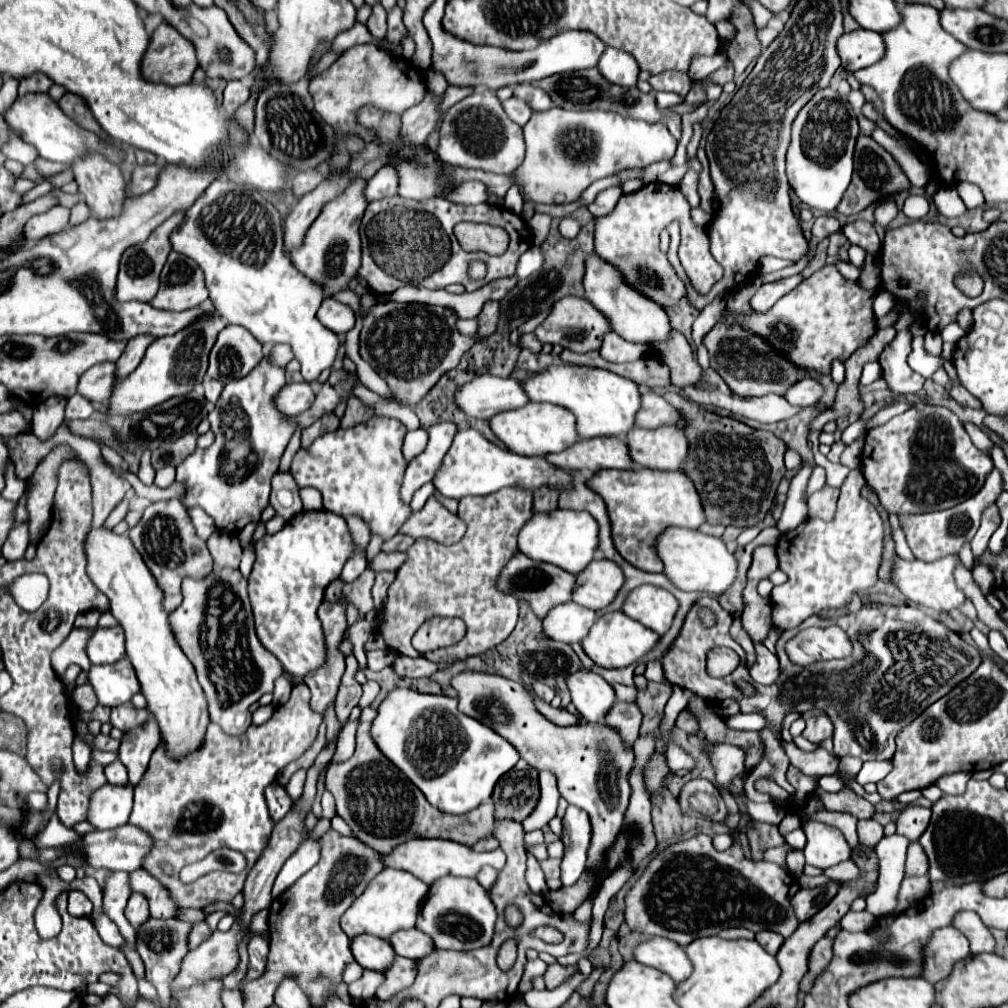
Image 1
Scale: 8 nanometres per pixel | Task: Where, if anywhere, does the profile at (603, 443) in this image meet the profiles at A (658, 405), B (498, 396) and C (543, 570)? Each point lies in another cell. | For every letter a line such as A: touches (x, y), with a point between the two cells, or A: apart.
A: apart
B: apart
C: apart

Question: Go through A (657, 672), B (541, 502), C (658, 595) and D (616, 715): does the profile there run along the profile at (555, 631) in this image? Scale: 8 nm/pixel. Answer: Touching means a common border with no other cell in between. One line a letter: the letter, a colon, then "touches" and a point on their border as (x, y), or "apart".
A: apart
B: apart
C: apart
D: apart

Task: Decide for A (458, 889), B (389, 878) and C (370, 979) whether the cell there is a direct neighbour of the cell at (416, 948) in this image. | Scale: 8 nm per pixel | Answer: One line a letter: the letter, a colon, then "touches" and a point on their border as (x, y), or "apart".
A: touches (426, 935)
B: touches (400, 930)
C: apart

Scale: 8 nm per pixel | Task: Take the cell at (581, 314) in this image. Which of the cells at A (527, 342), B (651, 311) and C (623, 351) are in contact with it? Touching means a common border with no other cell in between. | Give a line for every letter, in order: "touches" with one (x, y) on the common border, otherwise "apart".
A: touches (538, 338)
B: touches (600, 311)
C: touches (602, 338)

